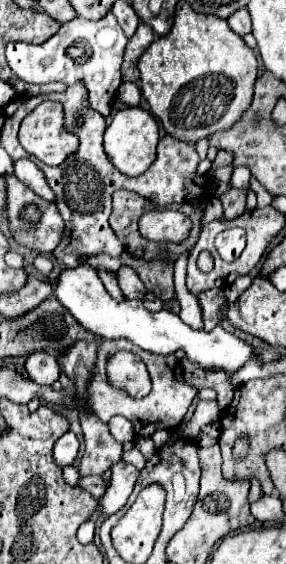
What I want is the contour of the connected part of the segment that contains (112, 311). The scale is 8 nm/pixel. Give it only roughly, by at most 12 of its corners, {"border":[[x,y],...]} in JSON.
{"border":[[92,266],[64,268],[56,298],[104,340],[184,350],[208,372],[264,366],[226,332],[194,330],[142,300],[116,302]]}

